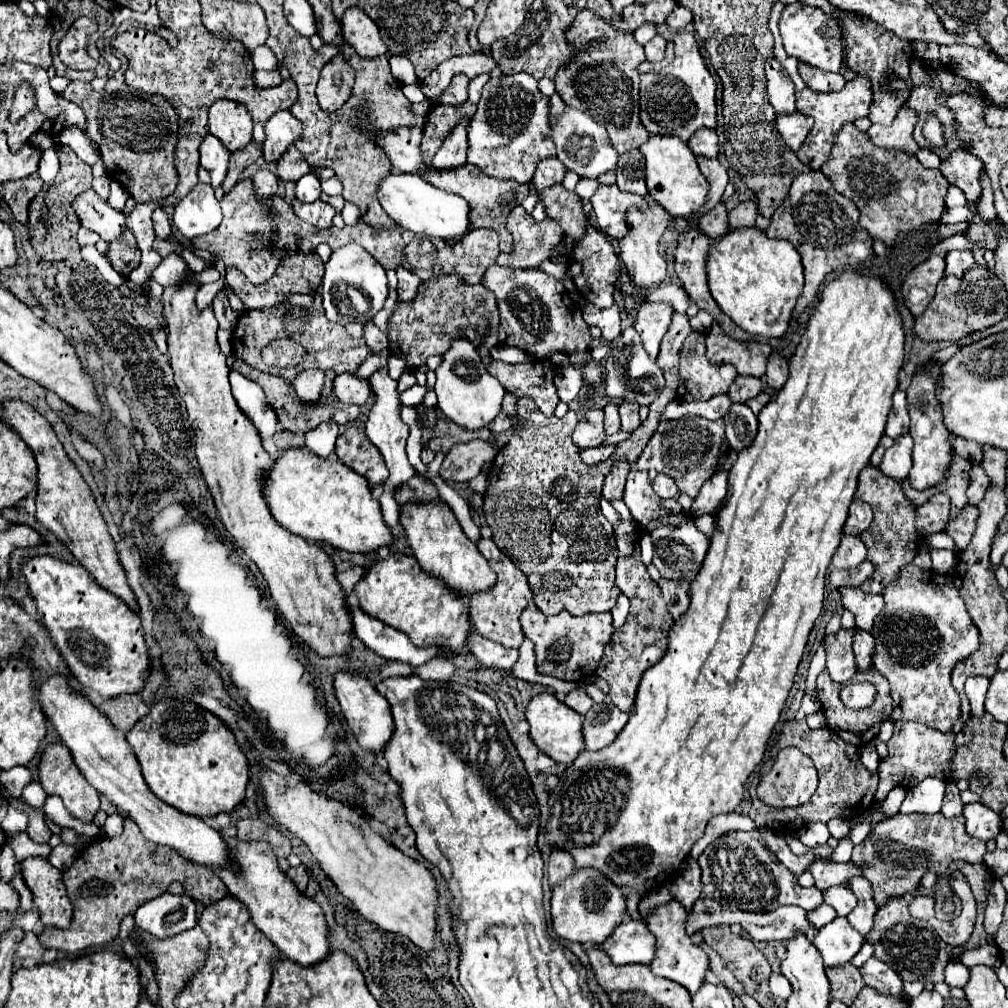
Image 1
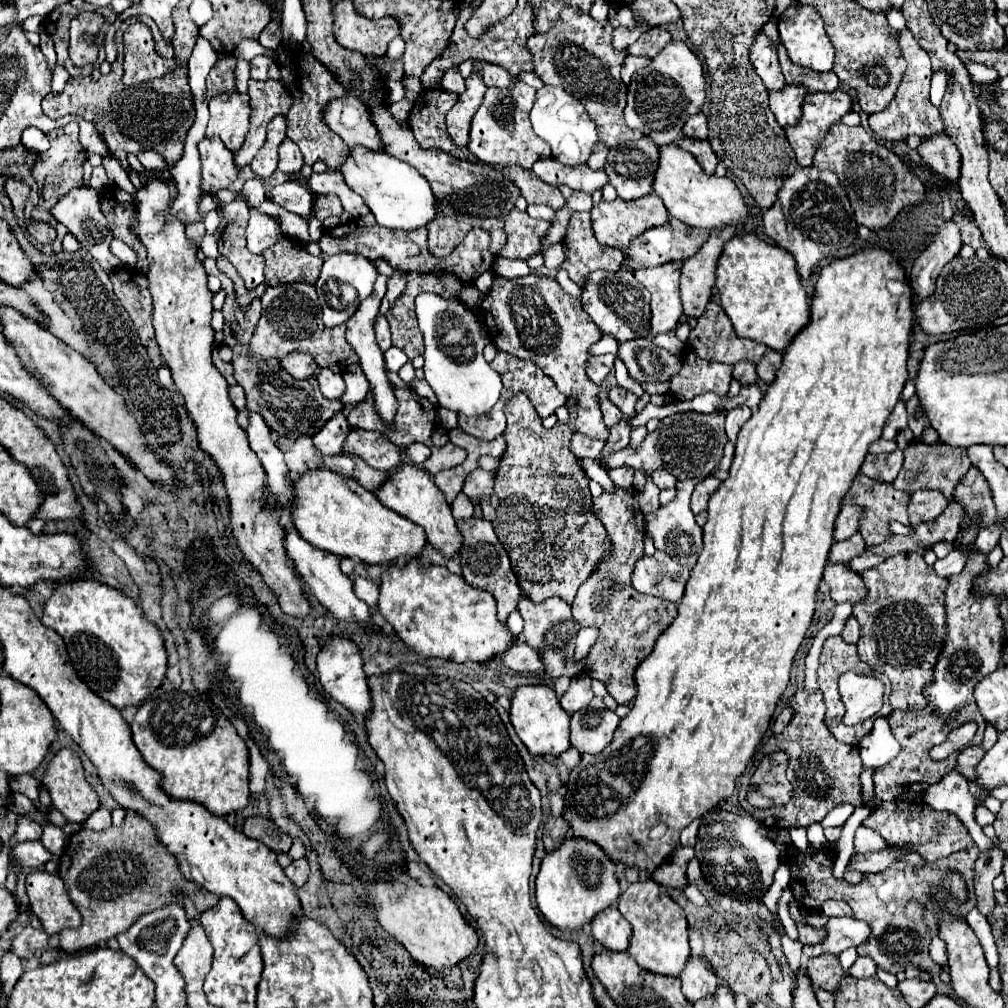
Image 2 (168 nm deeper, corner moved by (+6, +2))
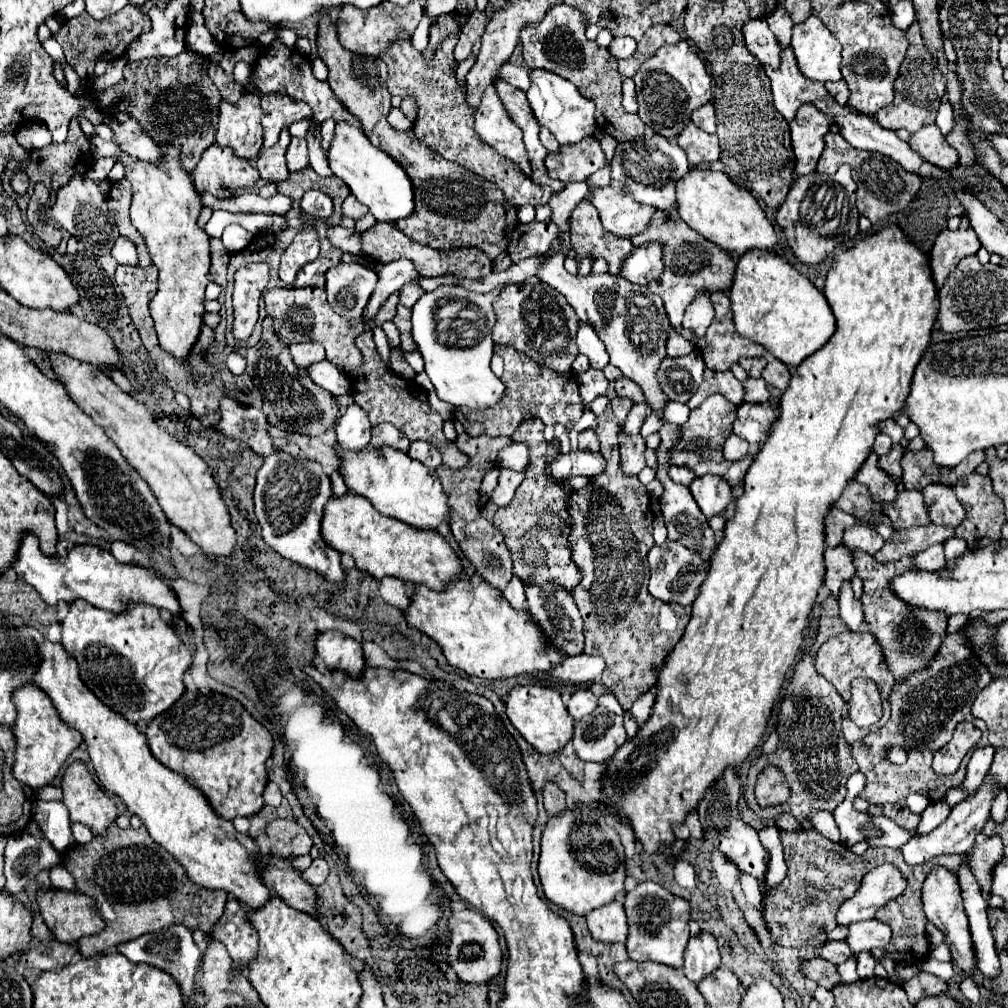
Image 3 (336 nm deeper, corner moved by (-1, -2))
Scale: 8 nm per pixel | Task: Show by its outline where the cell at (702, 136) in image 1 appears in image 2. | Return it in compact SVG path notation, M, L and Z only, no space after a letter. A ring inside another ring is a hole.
M702 112L688 118L688 124L684 124L684 136L692 136L692 138L700 138L700 140L708 138L706 116Z

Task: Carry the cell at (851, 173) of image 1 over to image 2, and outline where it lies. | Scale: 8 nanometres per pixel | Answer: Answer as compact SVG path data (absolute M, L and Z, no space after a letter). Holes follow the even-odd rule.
M834 124L814 154L814 166L820 170L832 170L838 174L840 184L848 192L856 222L862 226L868 226L870 230L878 230L878 228L888 226L906 204L920 202L926 192L926 186L900 162L900 158L892 150L882 146L878 140L874 140L872 134L868 134L862 126L850 128L844 124Z

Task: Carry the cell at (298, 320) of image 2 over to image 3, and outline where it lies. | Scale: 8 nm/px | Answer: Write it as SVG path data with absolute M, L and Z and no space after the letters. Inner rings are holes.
M271 288L265 294L265 308L273 318L275 336L283 344L291 346L299 342L319 342L327 352L327 360L333 362L343 374L351 374L361 366L363 354L355 346L355 338L365 330L363 322L359 318L347 320L331 312L323 288Z

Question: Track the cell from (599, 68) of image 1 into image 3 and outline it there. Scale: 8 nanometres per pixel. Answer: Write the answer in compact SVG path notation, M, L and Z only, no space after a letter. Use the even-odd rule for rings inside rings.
M567 4L551 8L551 12L547 12L545 20L539 26L523 30L521 46L525 64L531 70L549 70L571 80L585 98L595 102L597 124L619 142L643 136L645 124L639 120L639 116L625 112L621 106L621 74L617 70L617 58L609 48L601 48L595 40L587 40L585 30L587 22L583 20L583 14L579 10Z

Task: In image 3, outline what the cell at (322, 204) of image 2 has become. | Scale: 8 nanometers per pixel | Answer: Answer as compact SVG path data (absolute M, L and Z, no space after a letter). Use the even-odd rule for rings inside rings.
M349 194L349 196L345 198L345 202L341 204L341 214L343 214L343 216L349 216L349 218L353 218L353 220L363 218L367 212L369 212L367 206L359 204L359 202L355 200L355 196L351 196L351 194Z

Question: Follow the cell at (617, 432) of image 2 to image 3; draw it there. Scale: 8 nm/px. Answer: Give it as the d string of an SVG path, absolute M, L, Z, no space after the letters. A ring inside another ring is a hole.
M643 402L643 404L633 404L627 420L625 420L623 426L621 426L627 436L637 436L637 434L639 434L641 426L643 426L643 420L645 420L645 408L647 408L645 402Z

